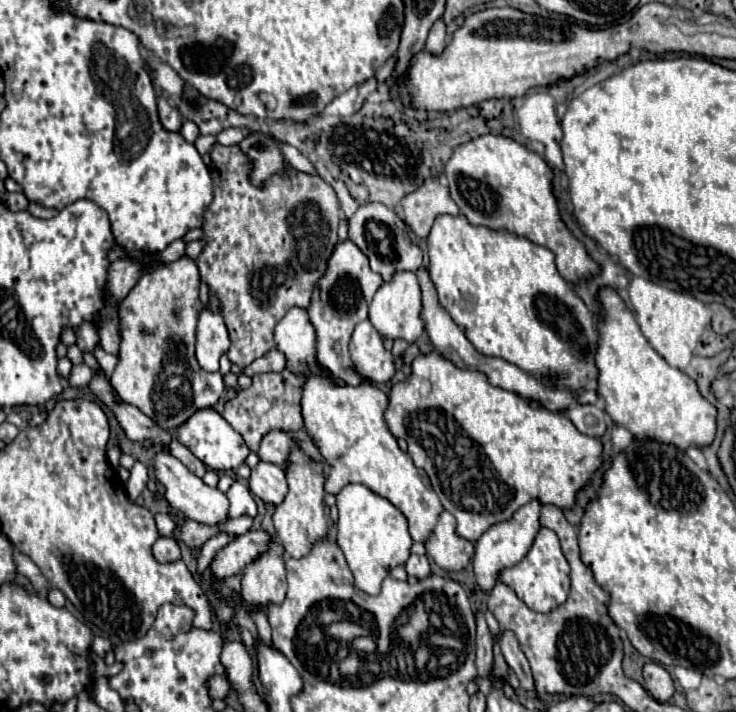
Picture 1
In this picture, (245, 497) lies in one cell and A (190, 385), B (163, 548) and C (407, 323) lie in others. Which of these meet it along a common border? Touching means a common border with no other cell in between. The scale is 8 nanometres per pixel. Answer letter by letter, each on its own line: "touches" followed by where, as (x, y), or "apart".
A: apart
B: apart
C: apart

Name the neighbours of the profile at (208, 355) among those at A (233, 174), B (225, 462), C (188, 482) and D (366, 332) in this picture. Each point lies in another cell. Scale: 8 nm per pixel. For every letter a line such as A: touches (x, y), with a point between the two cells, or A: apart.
A: touches (227, 331)
B: apart
C: apart
D: apart

